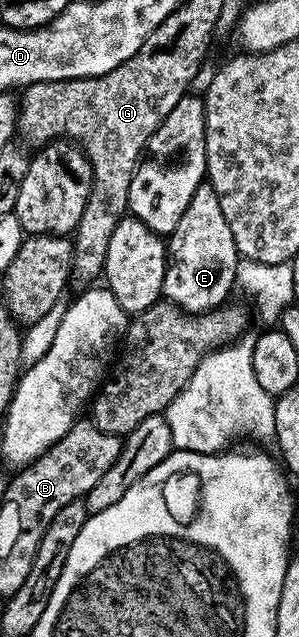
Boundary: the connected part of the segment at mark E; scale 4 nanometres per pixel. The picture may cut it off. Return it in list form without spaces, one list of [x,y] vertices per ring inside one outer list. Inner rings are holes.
[[[204,182],[192,194],[188,210],[180,214],[176,230],[172,230],[166,246],[166,269],[162,296],[187,314],[210,312],[227,303],[230,291],[236,288],[236,270],[239,262],[238,247],[228,230],[220,198],[209,182]]]

